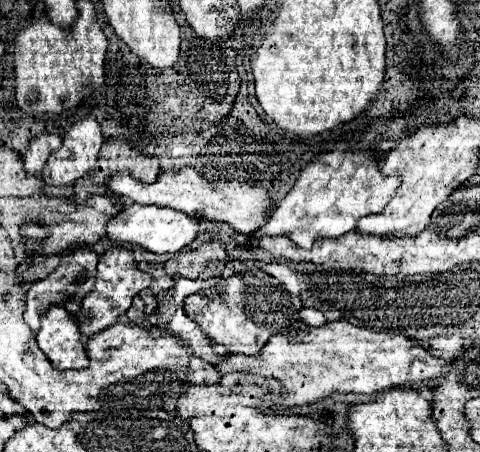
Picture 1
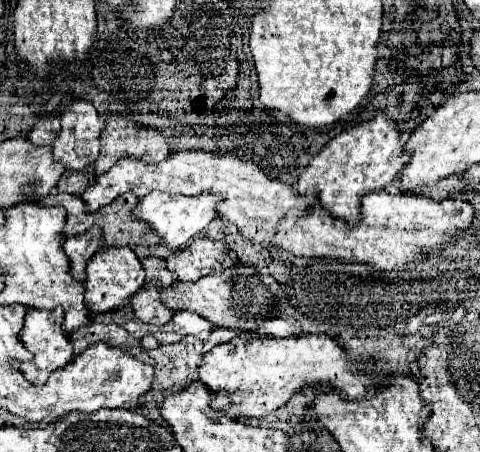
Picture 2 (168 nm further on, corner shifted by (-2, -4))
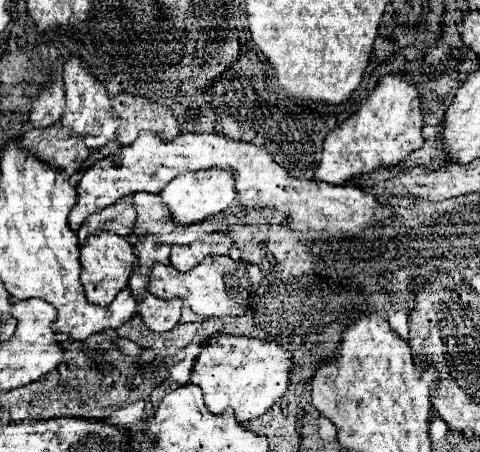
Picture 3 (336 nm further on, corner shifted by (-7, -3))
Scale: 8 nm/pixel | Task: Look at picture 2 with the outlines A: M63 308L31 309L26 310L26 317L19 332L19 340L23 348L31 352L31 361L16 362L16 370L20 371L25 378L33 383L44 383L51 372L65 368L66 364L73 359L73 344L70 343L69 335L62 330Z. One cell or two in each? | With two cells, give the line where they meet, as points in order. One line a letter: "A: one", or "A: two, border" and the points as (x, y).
A: one

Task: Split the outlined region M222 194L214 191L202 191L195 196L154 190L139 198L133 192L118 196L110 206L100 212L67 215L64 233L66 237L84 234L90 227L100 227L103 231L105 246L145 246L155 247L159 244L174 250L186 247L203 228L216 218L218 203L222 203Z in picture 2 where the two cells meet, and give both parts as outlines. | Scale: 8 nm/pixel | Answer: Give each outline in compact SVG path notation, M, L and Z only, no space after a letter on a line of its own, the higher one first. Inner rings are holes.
M154 190L139 198L139 204L134 210L135 218L144 221L162 238L162 245L174 250L186 247L194 240L203 228L206 228L216 218L218 203L222 203L222 194L214 191L202 191L195 196Z
M125 192L118 196L110 206L102 208L100 212L67 215L64 229L65 236L84 234L90 227L97 225L103 231L103 245L105 246L130 246L135 248L137 246L155 247L161 244L161 236L158 236L157 232L144 221L135 218L134 210L137 204L139 204L139 197L133 192Z

